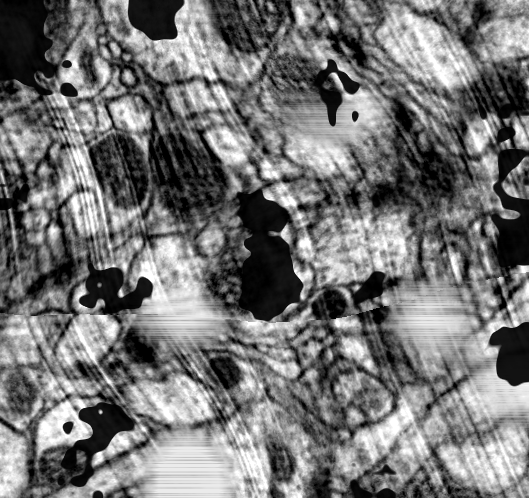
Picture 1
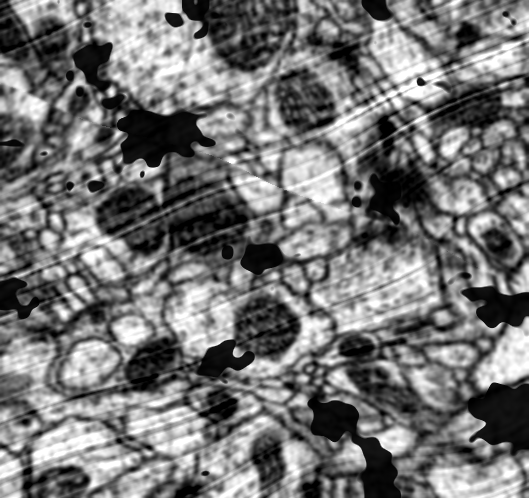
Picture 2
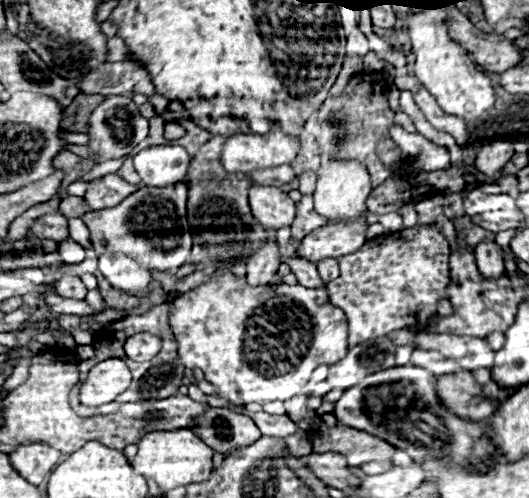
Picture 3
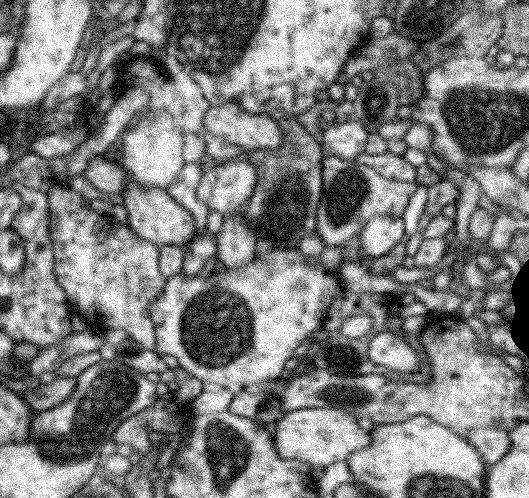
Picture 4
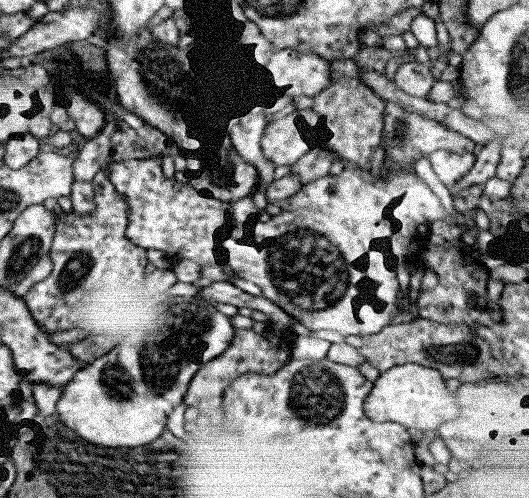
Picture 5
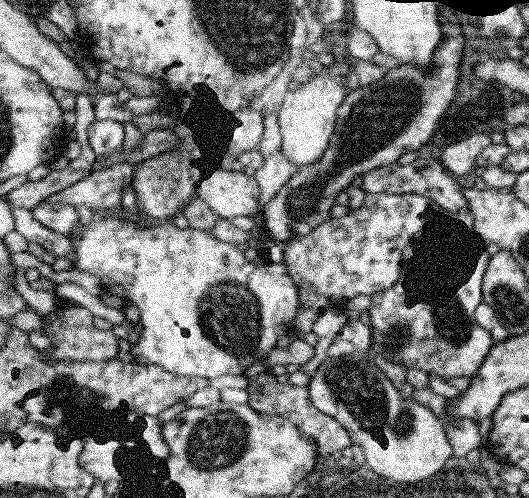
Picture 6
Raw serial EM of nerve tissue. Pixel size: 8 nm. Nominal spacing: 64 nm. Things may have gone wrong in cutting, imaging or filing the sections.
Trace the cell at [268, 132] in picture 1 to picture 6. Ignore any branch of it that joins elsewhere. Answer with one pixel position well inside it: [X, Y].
[272, 138]

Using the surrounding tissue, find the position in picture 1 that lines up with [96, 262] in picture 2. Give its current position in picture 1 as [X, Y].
[82, 207]

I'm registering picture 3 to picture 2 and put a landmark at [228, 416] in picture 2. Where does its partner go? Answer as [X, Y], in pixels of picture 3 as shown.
[222, 445]

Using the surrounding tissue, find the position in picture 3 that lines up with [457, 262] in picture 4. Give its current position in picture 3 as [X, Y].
[42, 301]

